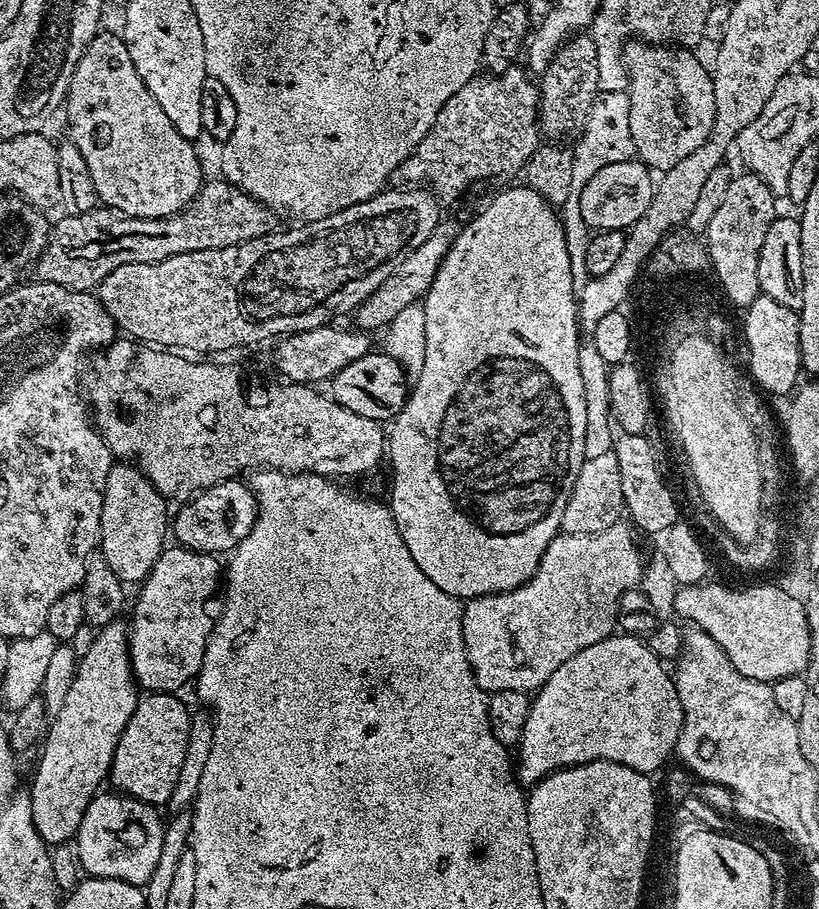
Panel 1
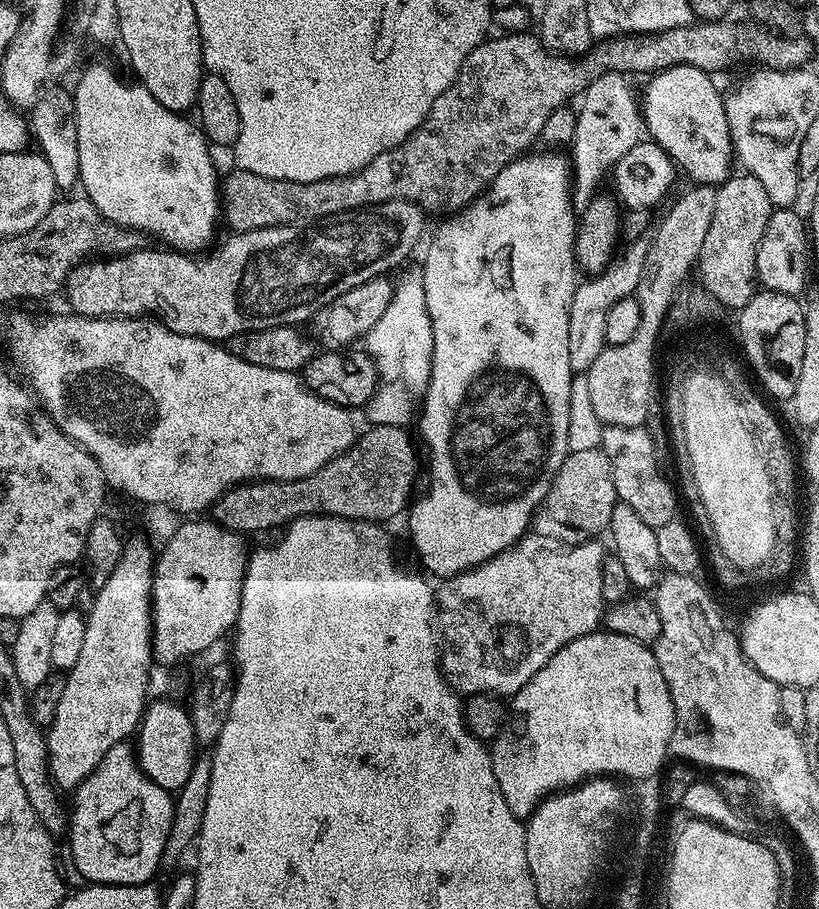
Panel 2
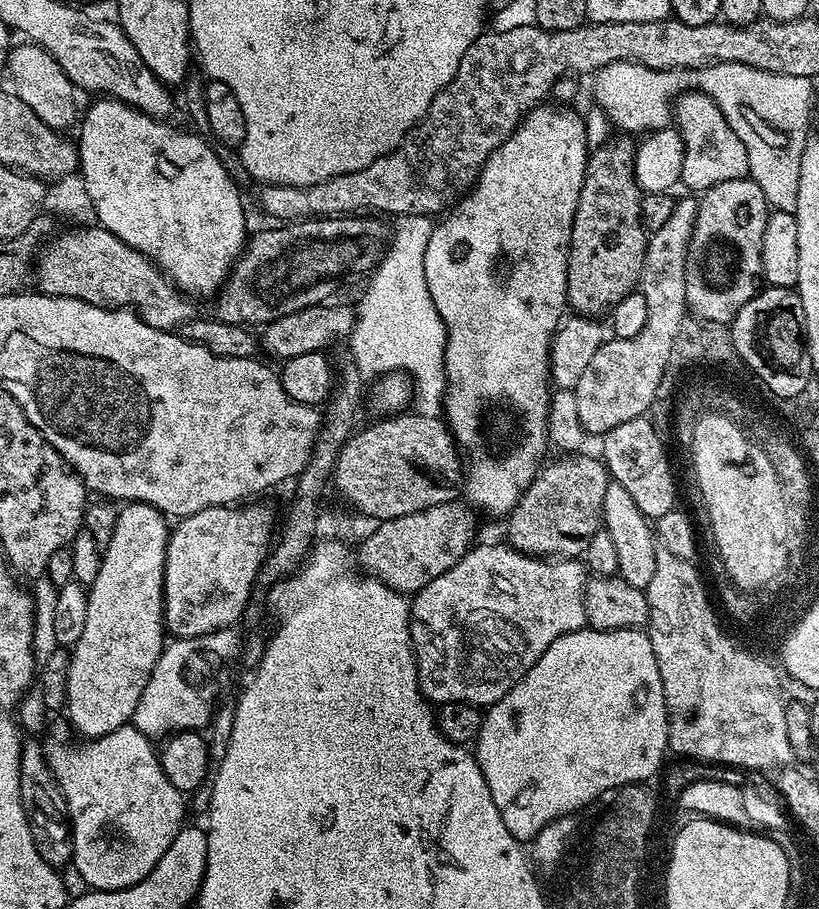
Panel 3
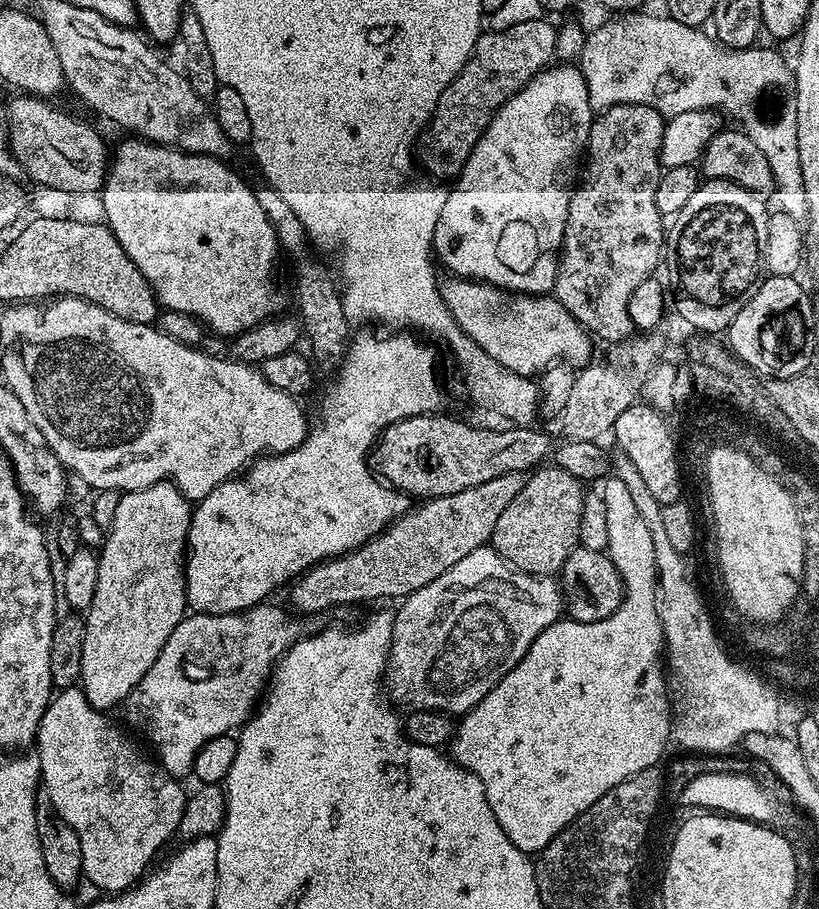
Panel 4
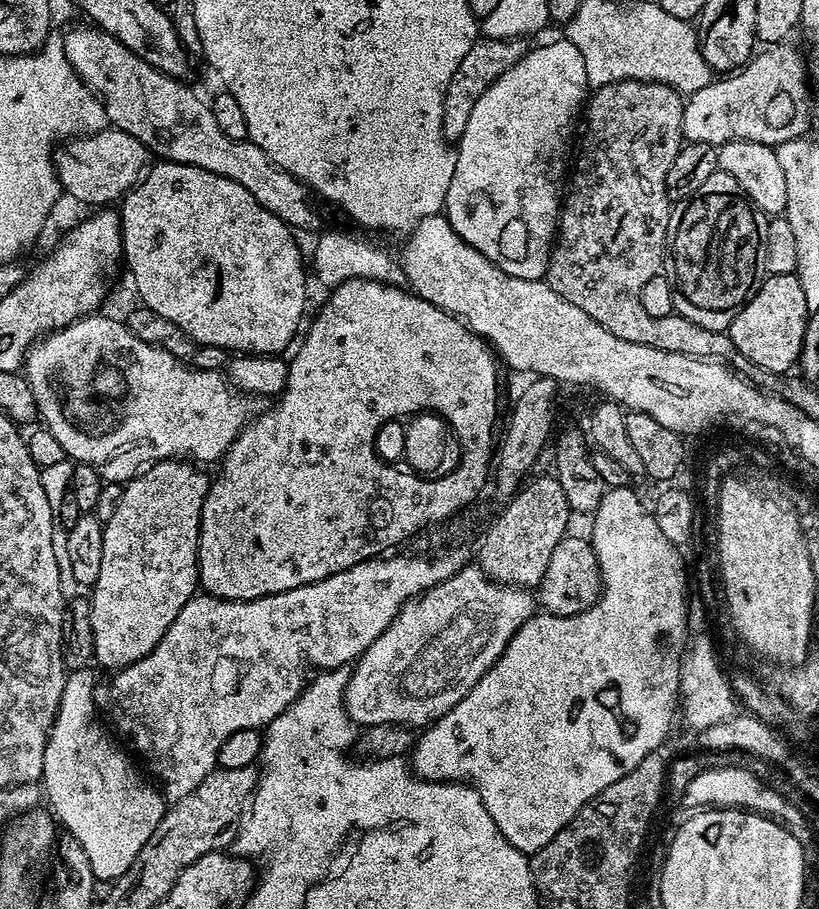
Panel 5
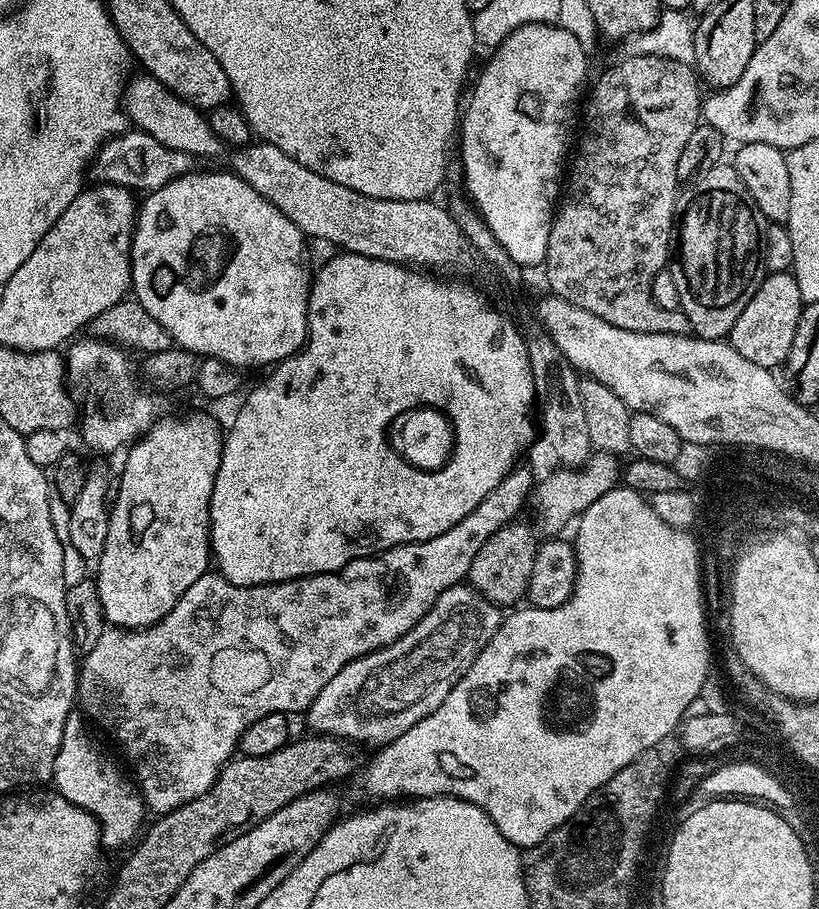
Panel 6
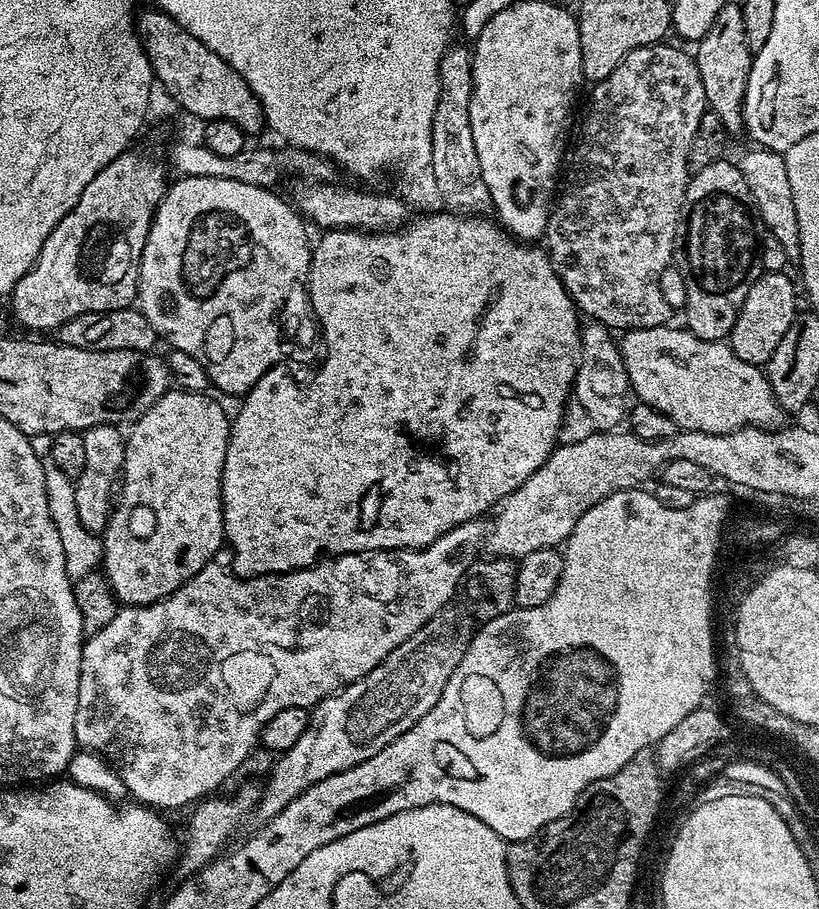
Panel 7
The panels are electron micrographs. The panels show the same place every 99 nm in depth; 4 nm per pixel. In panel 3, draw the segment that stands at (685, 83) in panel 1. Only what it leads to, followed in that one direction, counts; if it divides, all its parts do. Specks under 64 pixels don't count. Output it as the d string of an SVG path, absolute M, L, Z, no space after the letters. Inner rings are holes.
M689 90L675 101L674 127L684 143L680 184L688 187L689 193L702 194L722 182L743 180L748 176L746 146L742 146L742 138L730 130L730 122L726 122L722 110L718 110L712 97L705 92Z

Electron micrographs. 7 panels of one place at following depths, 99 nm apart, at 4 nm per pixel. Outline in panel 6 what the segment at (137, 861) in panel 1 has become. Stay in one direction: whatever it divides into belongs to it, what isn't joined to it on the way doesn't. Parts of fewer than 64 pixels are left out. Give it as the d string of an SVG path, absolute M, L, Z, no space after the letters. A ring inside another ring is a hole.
M73 714L66 718L66 730L62 730L58 758L54 758L51 783L62 798L74 802L74 806L86 810L99 822L100 839L105 849L131 845L137 839L141 831L140 823L146 817L144 797L140 795L139 787L127 775L124 777L119 766L96 745L87 727L89 725L83 715Z

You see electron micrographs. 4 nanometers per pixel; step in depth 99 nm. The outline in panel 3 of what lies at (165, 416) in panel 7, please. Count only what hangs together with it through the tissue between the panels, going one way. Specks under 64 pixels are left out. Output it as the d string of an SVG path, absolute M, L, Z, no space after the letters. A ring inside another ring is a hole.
M125 503L120 508L118 522L114 526L114 534L110 537L110 542L103 545L104 561L100 564L100 569L96 572L96 577L92 580L92 586L88 591L88 605L86 606L86 626L82 629L82 638L78 638L76 644L71 645L70 674L68 675L68 703L66 705L67 723L73 729L76 728L88 740L96 740L100 736L110 734L118 730L123 724L131 721L134 710L138 706L138 698L142 698L142 690L146 690L146 682L150 682L150 674L158 662L158 658L164 652L166 643L166 629L164 626L164 567L166 566L166 546L168 545L168 534L170 531L169 521L164 513L159 512L153 504Z

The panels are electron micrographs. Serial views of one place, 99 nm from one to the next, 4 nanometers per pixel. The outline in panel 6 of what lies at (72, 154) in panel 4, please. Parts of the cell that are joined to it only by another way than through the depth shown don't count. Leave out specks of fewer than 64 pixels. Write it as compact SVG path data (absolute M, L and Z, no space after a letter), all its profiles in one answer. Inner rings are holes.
M125 130L120 135L105 140L104 145L96 151L90 165L90 176L96 182L122 186L129 190L144 188L143 191L149 193L166 186L179 176L188 175L193 168L194 158L190 154L162 146L162 142L158 142L158 138L150 138L148 132Z

